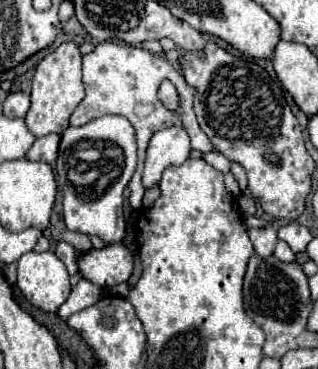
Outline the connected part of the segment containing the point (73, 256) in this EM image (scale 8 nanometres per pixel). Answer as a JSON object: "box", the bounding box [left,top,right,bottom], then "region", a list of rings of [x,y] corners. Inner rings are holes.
{"box":[55,241,79,275],"region":[[[59,241],[59,243],[57,243],[57,247],[55,247],[55,255],[57,255],[65,265],[67,265],[67,271],[69,271],[71,275],[75,275],[75,273],[79,271],[79,267],[77,267],[79,253],[77,253],[69,243]]]}

